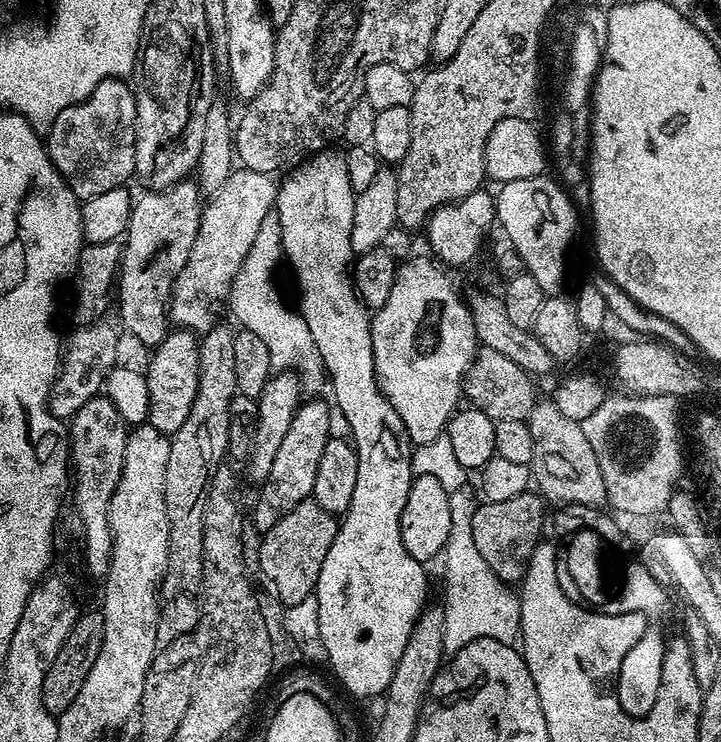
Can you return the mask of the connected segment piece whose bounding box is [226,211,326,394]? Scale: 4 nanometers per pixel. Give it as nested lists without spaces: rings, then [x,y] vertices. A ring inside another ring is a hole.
[[[275,211],[262,218],[262,226],[258,226],[258,234],[250,245],[250,254],[246,254],[246,262],[238,270],[232,283],[232,292],[226,304],[232,307],[232,316],[239,327],[253,331],[266,342],[266,350],[270,350],[270,362],[273,369],[291,370],[300,377],[300,386],[305,393],[316,394],[320,387],[325,387],[326,373],[324,363],[318,354],[318,346],[314,346],[314,338],[310,338],[310,330],[304,319],[298,315],[295,307],[288,308],[280,288],[276,285],[276,271],[284,260],[282,246],[282,226],[278,222]]]

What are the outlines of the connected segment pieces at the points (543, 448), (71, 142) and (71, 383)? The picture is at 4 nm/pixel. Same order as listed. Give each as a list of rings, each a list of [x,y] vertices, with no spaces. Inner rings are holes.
[[[550,398],[537,401],[527,422],[534,441],[534,453],[529,469],[539,493],[547,501],[554,501],[554,504],[601,507],[606,502],[605,482],[594,449],[586,440],[581,423],[565,417]]]
[[[120,78],[98,82],[86,99],[74,106],[66,106],[66,110],[54,118],[46,132],[46,147],[50,162],[58,174],[62,174],[77,200],[83,202],[103,194],[105,190],[125,187],[136,170],[136,96],[132,84]]]
[[[108,322],[82,324],[73,327],[72,337],[67,337],[66,347],[62,352],[60,373],[52,383],[48,395],[48,412],[61,418],[71,418],[90,398],[101,395],[104,379],[111,368],[117,367],[116,360],[116,332]]]

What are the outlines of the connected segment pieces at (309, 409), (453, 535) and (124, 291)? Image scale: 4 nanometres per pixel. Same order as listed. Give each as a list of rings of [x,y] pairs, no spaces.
[[[308,398],[301,403],[294,414],[294,422],[290,422],[290,430],[286,430],[286,438],[282,438],[282,443],[278,445],[278,454],[274,454],[270,474],[259,485],[260,497],[256,500],[252,516],[250,512],[251,523],[252,520],[256,523],[257,533],[266,533],[283,515],[289,514],[299,503],[311,497],[314,478],[318,475],[318,462],[322,462],[326,442],[333,431],[332,416],[328,413],[329,401],[316,399],[320,398]]]
[[[463,487],[450,495],[450,534],[448,545],[444,547],[442,561],[444,560],[444,629],[442,630],[442,642],[445,653],[451,654],[462,650],[470,642],[478,638],[494,638],[503,644],[515,645],[520,639],[520,597],[509,585],[499,580],[490,566],[486,566],[486,560],[482,554],[478,554],[478,546],[474,546],[474,530],[472,519],[478,503],[477,497],[468,493],[469,489]]]
[[[181,182],[174,187],[161,191],[157,194],[155,191],[148,190],[143,194],[144,197],[137,199],[132,205],[132,217],[128,219],[128,231],[126,239],[122,244],[122,255],[120,257],[120,270],[118,273],[118,296],[120,292],[120,320],[124,323],[124,328],[137,340],[140,344],[148,344],[147,346],[155,346],[164,341],[164,337],[170,331],[170,301],[172,299],[172,287],[178,278],[178,274],[182,274],[182,266],[186,266],[186,258],[190,258],[190,248],[194,246],[194,238],[198,238],[198,226],[200,225],[200,214],[202,211],[202,192],[195,183]]]

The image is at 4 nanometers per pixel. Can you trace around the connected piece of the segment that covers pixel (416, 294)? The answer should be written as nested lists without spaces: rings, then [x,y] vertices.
[[[413,254],[397,267],[394,286],[390,286],[390,298],[386,306],[375,309],[372,316],[372,345],[374,346],[374,370],[380,393],[394,406],[398,418],[408,431],[413,445],[434,442],[445,435],[452,413],[462,400],[464,375],[476,359],[478,341],[475,322],[465,297],[460,296],[456,284],[444,272],[445,269],[431,255]]]

